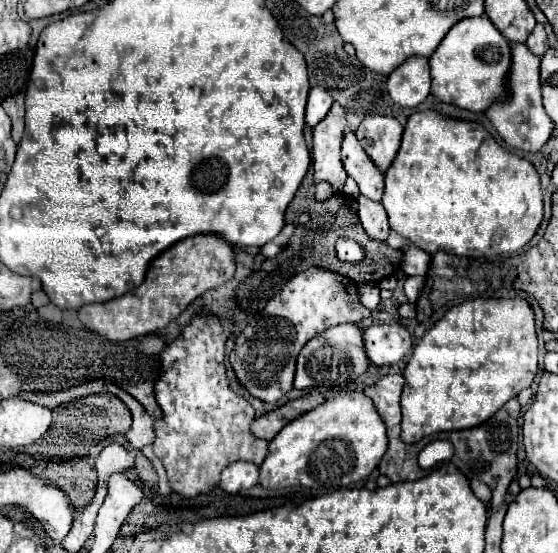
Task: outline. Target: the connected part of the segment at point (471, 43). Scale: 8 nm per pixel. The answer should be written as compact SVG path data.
M487 16L460 20L441 42L441 48L429 56L431 94L443 102L455 104L471 112L485 112L489 104L505 96L505 76L511 64L509 42L491 24Z

